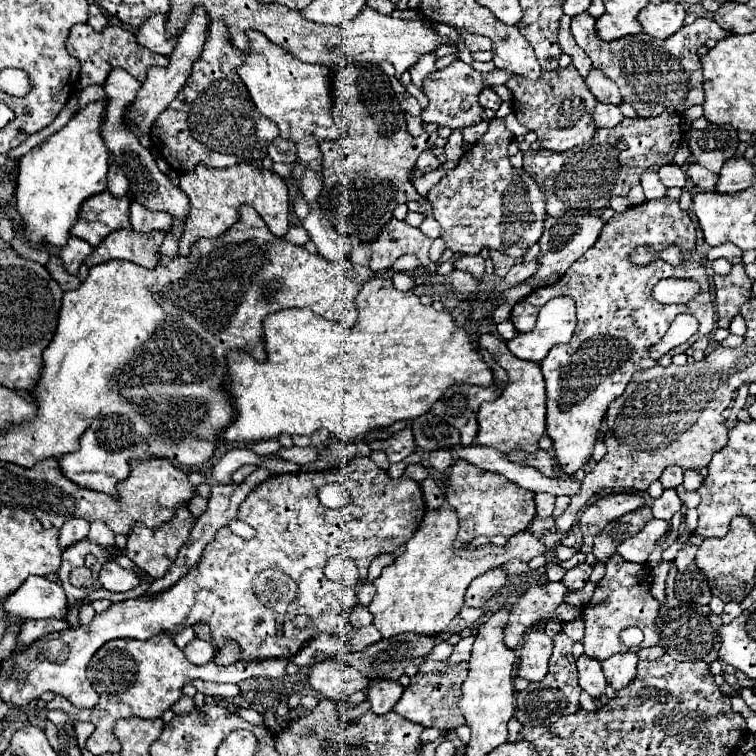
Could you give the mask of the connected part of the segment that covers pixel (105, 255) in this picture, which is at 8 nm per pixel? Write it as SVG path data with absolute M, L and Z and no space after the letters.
M116 230L100 246L92 250L92 256L84 260L86 266L96 266L108 260L128 260L144 268L156 268L160 254L158 248L164 240L164 232L134 232L134 230Z

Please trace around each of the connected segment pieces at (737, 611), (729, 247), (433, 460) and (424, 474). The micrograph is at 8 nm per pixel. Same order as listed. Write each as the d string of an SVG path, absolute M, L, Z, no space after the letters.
M728 602L726 604L726 608L724 608L724 612L722 612L722 622L724 624L730 624L734 618L738 618L742 614L742 608L740 608L740 604L738 602Z
M722 244L722 246L716 246L716 248L710 248L706 258L712 262L712 260L718 260L718 258L726 258L730 264L740 264L742 262L742 250L738 250L734 244Z
M436 450L436 452L430 452L430 464L434 470L446 472L454 464L454 456L450 450Z
M410 464L404 474L410 476L412 480L416 480L416 482L422 482L422 480L428 478L428 468L424 468L422 464Z

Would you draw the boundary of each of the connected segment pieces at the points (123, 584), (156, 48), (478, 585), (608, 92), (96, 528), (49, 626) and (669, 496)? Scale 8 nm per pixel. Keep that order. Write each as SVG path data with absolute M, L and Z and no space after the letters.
M110 560L102 566L98 580L100 580L102 588L106 588L110 592L128 592L130 588L136 588L140 584L140 578L134 570L120 568L114 560Z
M154 14L148 20L144 20L144 24L136 32L136 42L140 46L148 48L150 52L168 56L174 50L176 38L166 40L166 36L164 36L164 22L166 22L166 16L162 16L162 14Z
M494 568L486 572L484 576L478 576L470 582L470 588L466 590L466 606L472 608L484 608L484 604L504 586L506 574L502 568Z
M592 70L588 76L586 76L586 84L590 88L590 92L596 96L598 102L604 102L604 104L616 104L620 106L622 104L622 96L618 92L618 86L608 80L600 70Z
M92 522L88 540L100 546L114 546L114 532L104 522Z
M54 618L28 620L28 622L24 622L22 632L20 632L20 636L18 636L18 650L16 650L16 652L24 650L24 646L32 644L34 640L38 640L38 638L42 638L42 636L54 632L54 630L64 630L64 628L68 628L68 626L70 626L68 620L54 620Z
M670 488L670 490L664 490L664 494L662 494L658 500L654 500L652 514L654 514L654 518L660 518L660 520L670 522L670 518L672 518L680 508L682 508L682 502L680 502L676 490Z

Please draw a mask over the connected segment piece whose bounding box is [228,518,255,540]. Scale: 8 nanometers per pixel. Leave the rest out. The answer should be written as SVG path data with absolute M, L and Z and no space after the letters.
M237 518L234 520L230 520L230 522L228 523L228 527L232 532L246 540L250 540L255 536L255 530L248 524L238 520Z

